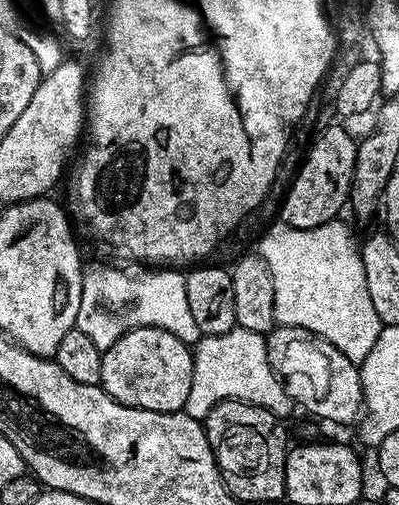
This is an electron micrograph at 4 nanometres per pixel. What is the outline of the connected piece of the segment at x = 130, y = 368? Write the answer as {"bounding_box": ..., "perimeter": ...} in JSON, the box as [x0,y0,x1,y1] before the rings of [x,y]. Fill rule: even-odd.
{"bounding_box":[100,327,194,411],"perimeter":[[[137,327],[124,337],[120,337],[102,353],[100,365],[100,384],[102,390],[110,396],[129,407],[139,407],[145,411],[181,411],[185,408],[188,399],[188,389],[192,389],[192,365],[194,364],[194,352],[191,344],[180,341],[180,337],[172,337],[164,329],[155,327]]]}

